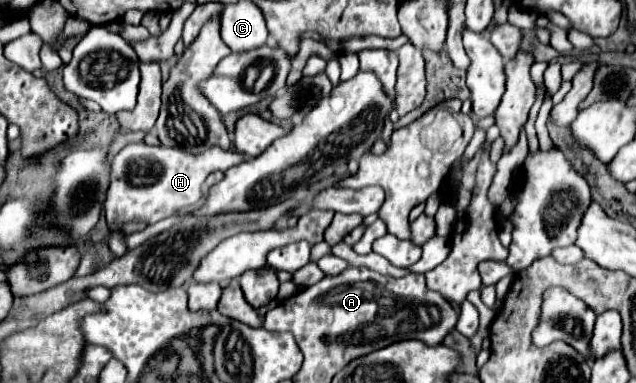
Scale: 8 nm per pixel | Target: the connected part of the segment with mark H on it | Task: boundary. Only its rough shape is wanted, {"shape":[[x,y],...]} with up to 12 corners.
{"shape":[[128,144],[112,160],[110,230],[144,230],[244,158]]}

